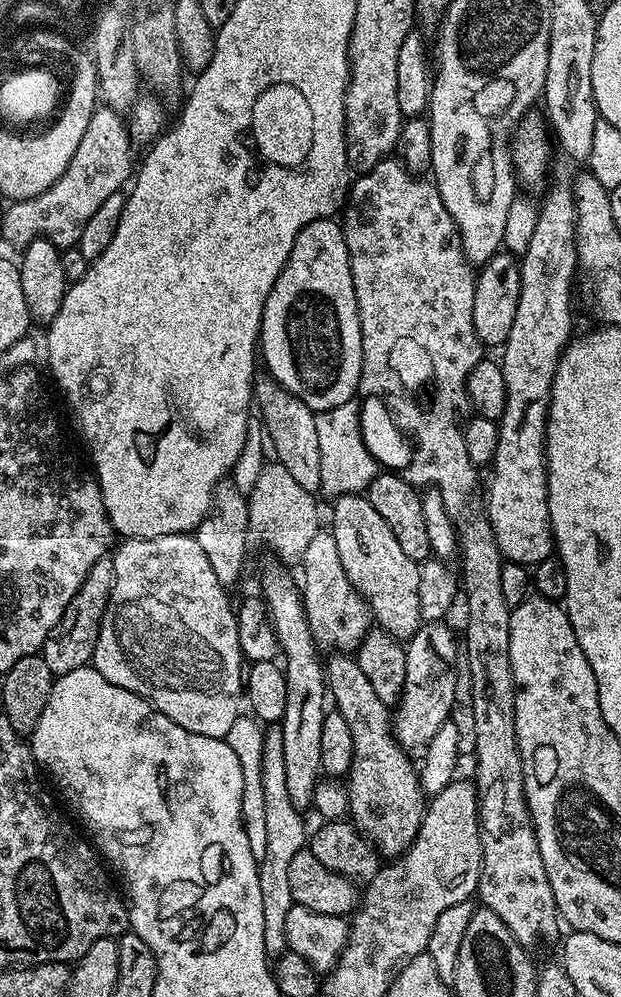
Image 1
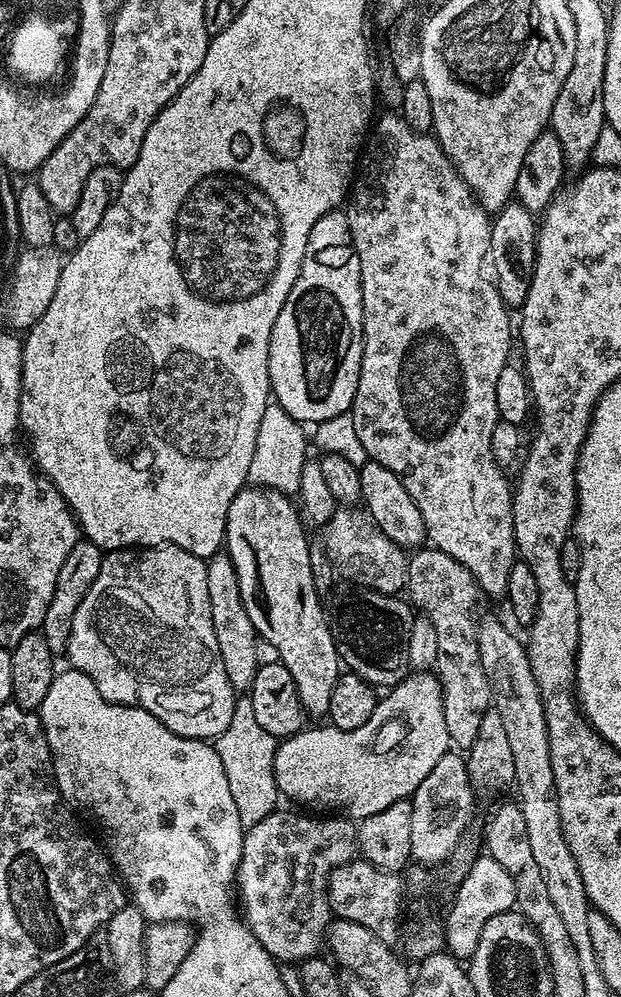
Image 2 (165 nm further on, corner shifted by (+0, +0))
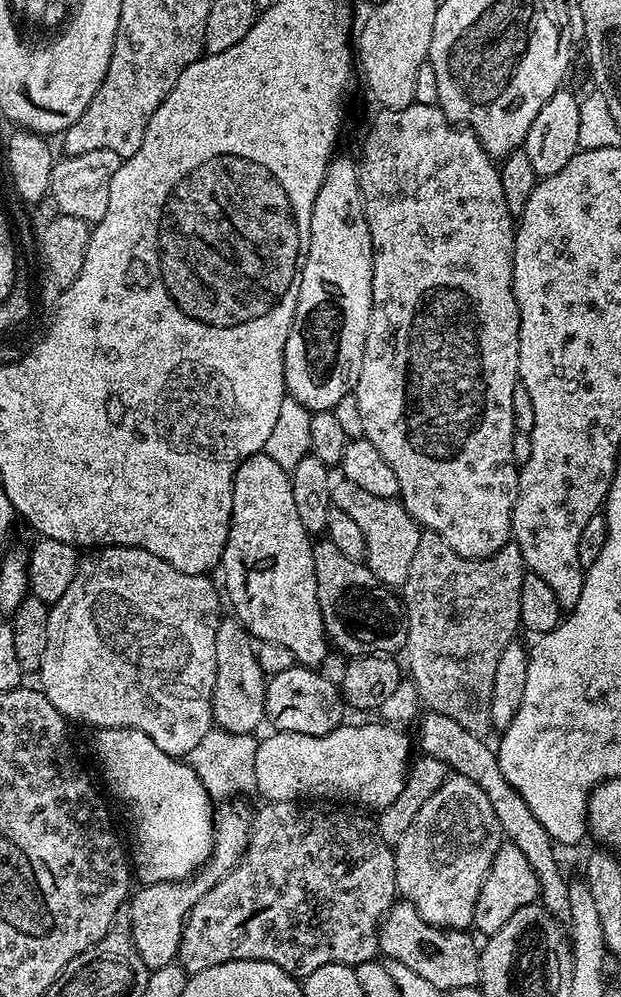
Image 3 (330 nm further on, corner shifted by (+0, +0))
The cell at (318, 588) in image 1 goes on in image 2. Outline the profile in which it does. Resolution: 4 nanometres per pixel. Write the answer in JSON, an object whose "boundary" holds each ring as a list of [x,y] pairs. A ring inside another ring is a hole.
{"boundary":[[[348,506],[337,507],[330,522],[322,525],[322,541],[326,554],[332,559],[335,571],[345,576],[345,581],[361,588],[373,588],[375,592],[400,594],[408,583],[408,556],[386,534],[382,534],[367,515],[359,516]]]}

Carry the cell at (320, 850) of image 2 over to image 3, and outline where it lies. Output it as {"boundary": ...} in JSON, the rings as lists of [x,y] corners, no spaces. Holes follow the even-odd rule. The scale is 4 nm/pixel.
{"boundary":[[[274,800],[263,805],[265,808],[251,821],[248,834],[248,845],[244,856],[208,891],[190,910],[184,920],[184,929],[180,939],[178,963],[185,972],[191,974],[210,970],[210,966],[218,966],[235,960],[261,960],[278,966],[289,976],[303,978],[314,974],[318,966],[327,964],[351,964],[353,966],[377,959],[380,952],[380,924],[392,905],[397,903],[396,891],[396,854],[393,845],[382,838],[375,819],[367,820],[364,816],[355,816],[352,812],[319,812],[316,808],[304,808],[303,803],[294,800]]]}

